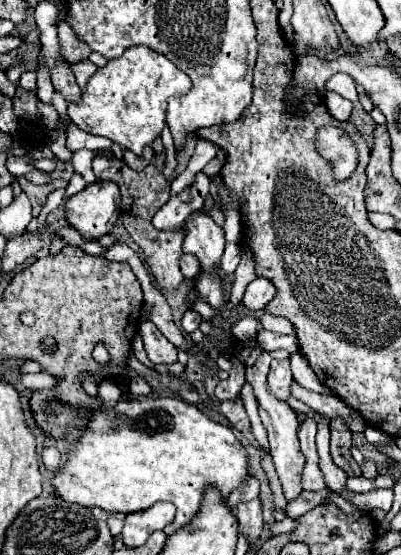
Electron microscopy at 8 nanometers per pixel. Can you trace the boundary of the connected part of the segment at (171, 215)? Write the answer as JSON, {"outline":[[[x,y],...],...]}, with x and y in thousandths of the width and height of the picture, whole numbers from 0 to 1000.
{"outline":[[[491,312],[486,326],[461,337],[446,351],[431,351],[382,391],[382,405],[392,413],[446,413],[456,395],[506,373],[511,355],[521,348],[521,319],[511,312]]]}

